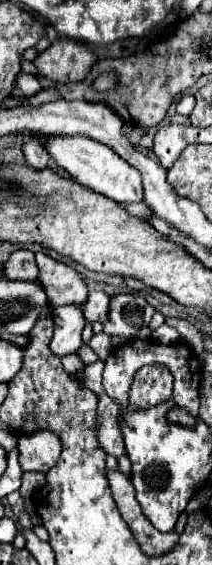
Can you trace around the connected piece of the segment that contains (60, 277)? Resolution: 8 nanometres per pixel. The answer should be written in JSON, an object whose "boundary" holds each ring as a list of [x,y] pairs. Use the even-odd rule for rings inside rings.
{"boundary":[[[44,252],[36,254],[36,262],[40,266],[38,280],[42,282],[54,308],[66,304],[84,304],[88,296],[88,284],[80,272],[60,260],[54,260]]]}

